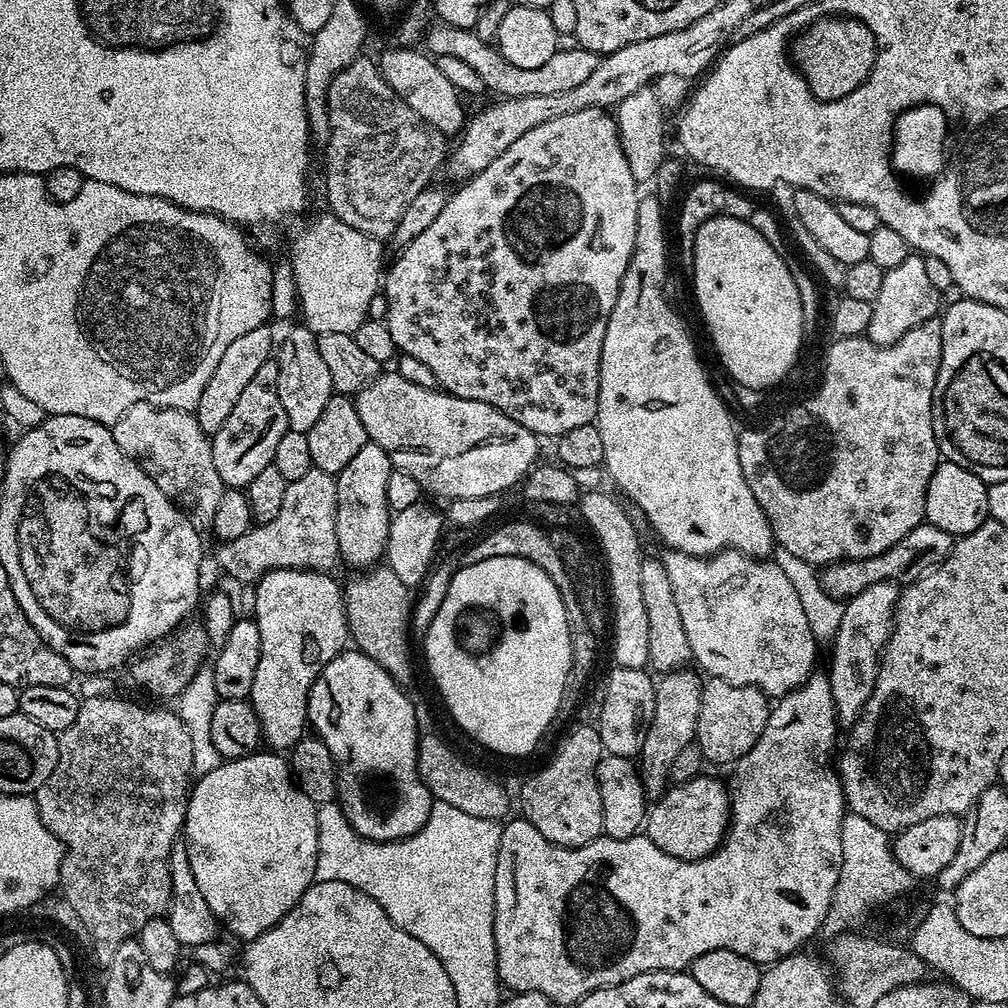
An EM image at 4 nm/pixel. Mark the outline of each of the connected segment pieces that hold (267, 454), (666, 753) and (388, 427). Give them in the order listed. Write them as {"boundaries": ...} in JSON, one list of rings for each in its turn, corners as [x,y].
{"boundaries":[[[[270,358],[262,362],[254,378],[250,378],[226,422],[222,422],[217,432],[211,433],[214,470],[218,470],[218,478],[222,478],[227,487],[247,489],[254,477],[272,464],[282,434],[289,431],[286,410],[282,410],[282,398],[278,398],[278,366],[275,359]]],[[[681,666],[674,672],[663,673],[656,680],[654,718],[650,730],[646,730],[646,742],[642,742],[642,750],[638,757],[640,780],[644,783],[644,794],[649,798],[664,795],[670,784],[668,775],[674,758],[696,738],[702,680],[695,671],[692,673],[687,672],[688,670],[687,667]]],[[[388,371],[355,393],[358,416],[362,418],[362,426],[366,426],[369,441],[386,450],[393,469],[412,475],[425,493],[445,496],[448,502],[462,498],[499,497],[500,492],[507,488],[515,484],[517,487],[536,467],[541,441],[533,432],[526,430],[526,426],[502,414],[502,410],[486,402],[458,398],[436,388],[423,388],[414,382],[406,382],[399,371]]]]}

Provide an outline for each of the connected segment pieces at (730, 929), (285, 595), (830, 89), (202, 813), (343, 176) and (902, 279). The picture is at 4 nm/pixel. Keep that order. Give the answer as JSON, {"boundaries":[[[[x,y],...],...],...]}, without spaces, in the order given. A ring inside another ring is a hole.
{"boundaries":[[[[813,671],[802,686],[779,697],[771,705],[766,727],[762,730],[758,742],[754,742],[752,749],[734,765],[736,777],[732,784],[730,780],[732,815],[728,834],[724,843],[705,860],[674,858],[658,850],[658,846],[654,846],[654,842],[644,834],[621,840],[601,834],[586,845],[564,848],[548,841],[525,818],[509,819],[500,830],[498,866],[494,870],[494,946],[501,985],[512,994],[537,992],[546,994],[546,998],[550,998],[553,1005],[574,1006],[583,996],[589,996],[594,990],[618,986],[643,972],[678,972],[687,969],[710,950],[734,950],[734,954],[742,954],[755,964],[767,966],[801,949],[803,943],[823,926],[824,919],[833,911],[832,899],[842,865],[841,831],[846,805],[840,778],[834,767],[834,752],[832,756],[832,747],[836,744],[836,728],[838,729],[838,721],[834,698],[830,694],[828,677],[823,671]]],[[[279,568],[273,572],[268,572],[265,576],[261,576],[255,581],[256,588],[256,613],[254,619],[258,626],[258,635],[262,638],[262,654],[258,658],[258,671],[254,674],[254,686],[250,703],[254,714],[258,714],[258,722],[260,723],[260,735],[263,743],[272,750],[290,750],[299,742],[305,739],[306,729],[309,727],[308,722],[308,691],[314,686],[314,682],[318,678],[318,674],[322,674],[322,670],[339,654],[349,647],[350,637],[348,634],[348,615],[344,609],[344,590],[341,581],[335,580],[335,575],[327,572],[311,572],[309,568]]],[[[822,16],[813,21],[790,44],[790,54],[801,76],[816,99],[836,101],[850,94],[868,80],[876,61],[876,39],[870,28],[856,17]]],[[[257,750],[251,756],[243,756],[237,760],[224,760],[210,774],[199,777],[193,783],[188,798],[188,809],[184,819],[183,839],[188,845],[188,861],[190,870],[194,870],[194,882],[198,882],[198,890],[206,898],[217,920],[223,927],[229,928],[241,942],[258,938],[266,930],[270,930],[293,906],[302,898],[302,894],[316,880],[316,859],[318,858],[318,818],[316,810],[318,805],[310,798],[306,798],[303,790],[296,785],[292,775],[289,761],[283,755],[272,750]]],[[[357,58],[330,82],[328,94],[328,165],[324,168],[324,188],[328,191],[330,212],[348,226],[379,238],[391,237],[406,206],[433,183],[432,175],[441,171],[441,137],[425,124],[382,78],[379,67]]],[[[910,254],[906,262],[887,269],[882,278],[882,290],[878,298],[872,303],[870,326],[866,333],[867,339],[873,344],[893,344],[902,338],[914,326],[926,322],[929,318],[941,311],[941,293],[934,290],[930,277],[926,274],[926,262],[920,254]]]]}

